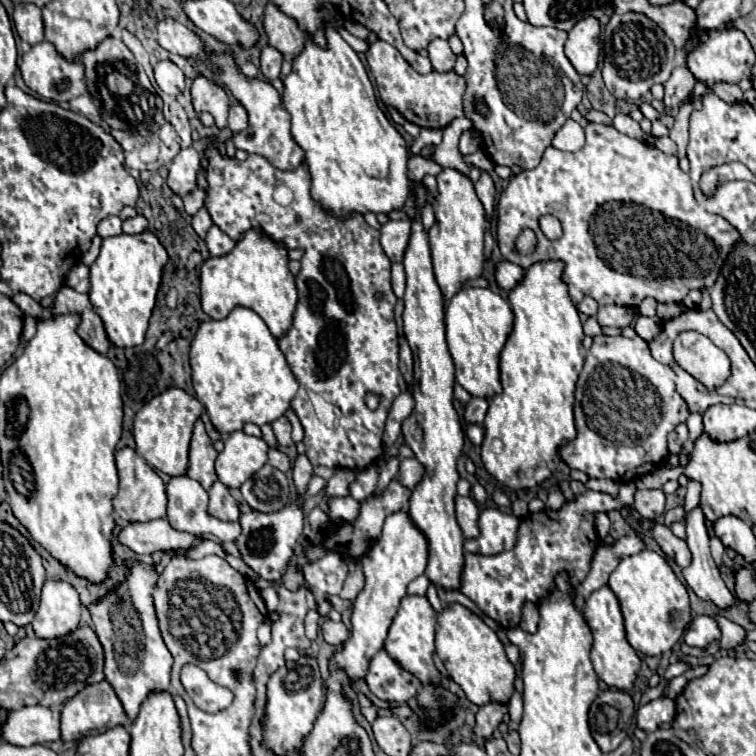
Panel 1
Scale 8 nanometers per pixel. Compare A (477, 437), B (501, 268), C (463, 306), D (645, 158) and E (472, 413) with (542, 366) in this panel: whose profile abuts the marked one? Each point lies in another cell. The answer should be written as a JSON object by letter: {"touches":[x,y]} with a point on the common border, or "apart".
{"A":{"touches":[484,433]},"B":{"touches":[520,279]},"C":{"touches":[502,348]},"D":{"touches":[563,273]},"E":{"touches":[486,410]}}

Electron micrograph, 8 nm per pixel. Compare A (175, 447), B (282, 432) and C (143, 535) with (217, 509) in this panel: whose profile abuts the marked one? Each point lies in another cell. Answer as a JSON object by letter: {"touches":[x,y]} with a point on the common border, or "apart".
{"A":"apart","B":"apart","C":"apart"}

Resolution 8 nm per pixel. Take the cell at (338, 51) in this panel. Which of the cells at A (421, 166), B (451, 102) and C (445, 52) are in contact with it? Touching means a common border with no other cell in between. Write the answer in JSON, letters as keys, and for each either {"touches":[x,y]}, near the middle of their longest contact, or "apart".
{"A":{"touches":[407,171]},"B":{"touches":[367,70]},"C":"apart"}

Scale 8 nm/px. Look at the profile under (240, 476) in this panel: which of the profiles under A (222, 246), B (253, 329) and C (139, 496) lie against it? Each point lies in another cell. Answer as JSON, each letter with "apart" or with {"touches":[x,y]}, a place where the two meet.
{"A":"apart","B":{"touches":[232,431]},"C":"apart"}

